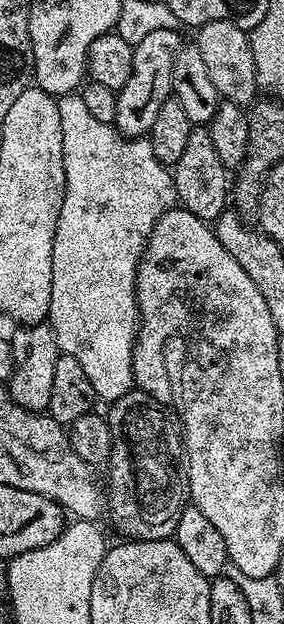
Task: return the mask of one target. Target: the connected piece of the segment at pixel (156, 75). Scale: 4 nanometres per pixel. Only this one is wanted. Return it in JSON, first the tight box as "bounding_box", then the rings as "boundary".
{"bounding_box":[114,29,182,138],"boundary":[[[159,29],[158,32],[148,33],[147,37],[143,37],[141,41],[133,45],[134,64],[130,68],[130,80],[126,80],[124,87],[116,91],[118,112],[114,125],[125,138],[138,138],[147,135],[150,124],[154,124],[154,120],[158,117],[158,108],[162,108],[162,104],[166,104],[166,100],[172,97],[174,60],[182,45],[180,35],[181,31],[179,29],[172,31]]]}

